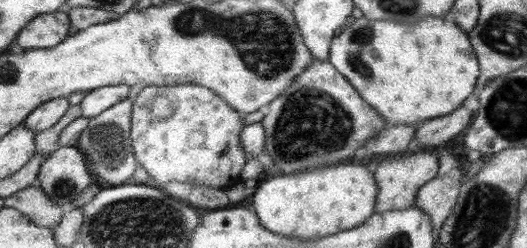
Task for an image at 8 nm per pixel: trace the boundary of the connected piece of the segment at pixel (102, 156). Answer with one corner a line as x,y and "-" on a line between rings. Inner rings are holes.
128,98
115,103
100,115
91,118
88,127
79,135
79,144
76,147
85,155
90,172
95,171
100,187
132,183
132,175
137,167
137,159
131,146
132,106
133,103

